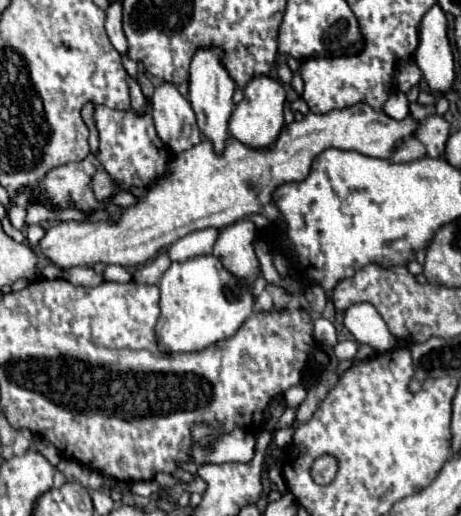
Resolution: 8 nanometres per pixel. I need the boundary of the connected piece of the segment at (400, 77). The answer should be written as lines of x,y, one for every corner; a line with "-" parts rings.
410,59
400,61
400,73
394,73
394,81
398,83
396,87
400,91
404,91
404,93
408,93
414,85
418,85
420,77
422,77
422,71
418,69
418,65
416,65
414,59
412,61

